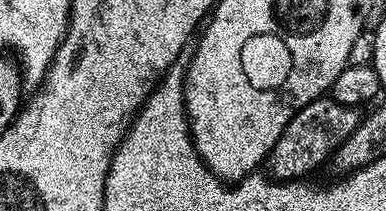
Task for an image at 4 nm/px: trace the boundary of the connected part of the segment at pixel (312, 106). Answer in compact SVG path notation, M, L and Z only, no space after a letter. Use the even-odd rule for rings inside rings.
M323 97L304 105L288 121L284 133L280 133L280 141L268 156L268 171L273 178L279 181L302 181L310 175L322 162L329 160L335 149L362 124L364 115L359 108L342 105L333 97ZM270 167L270 168L269 168Z

